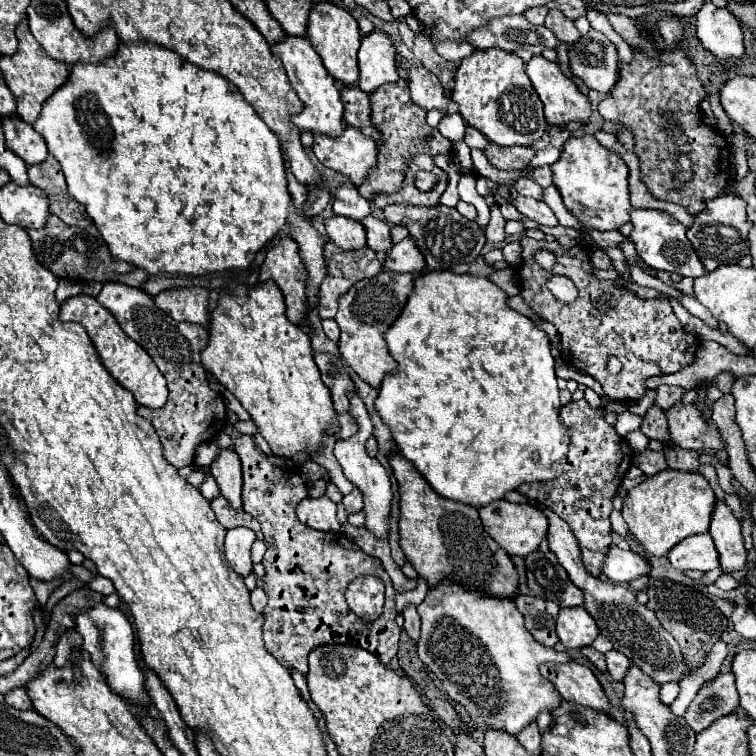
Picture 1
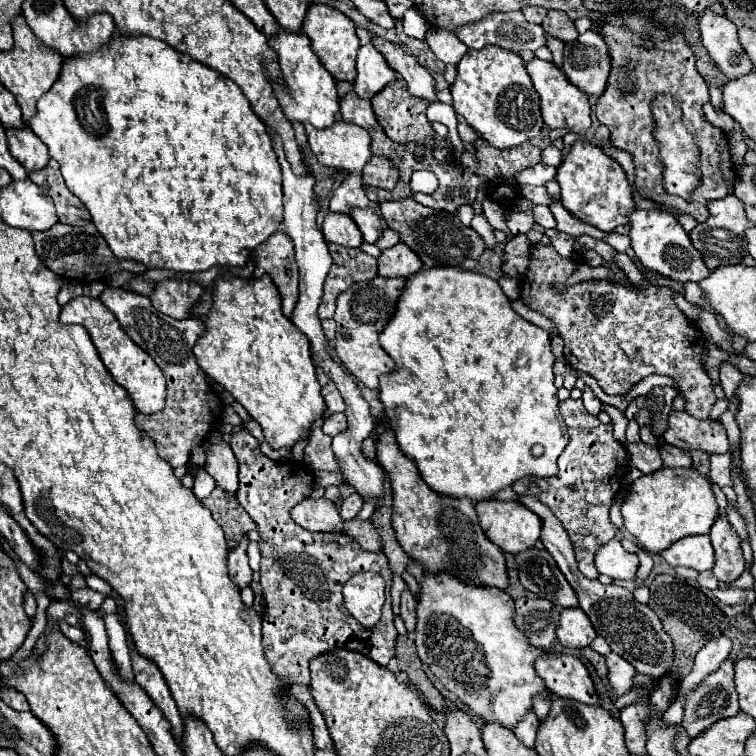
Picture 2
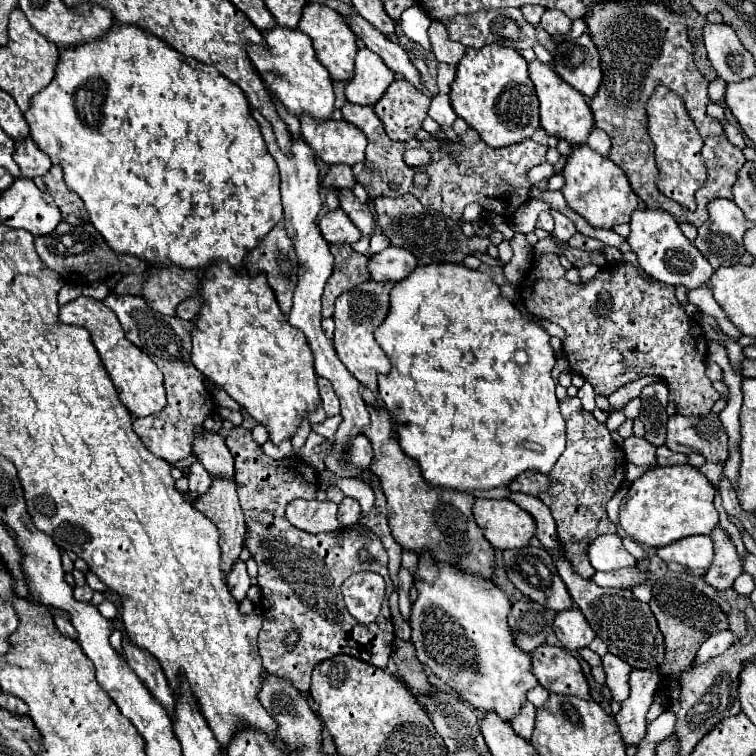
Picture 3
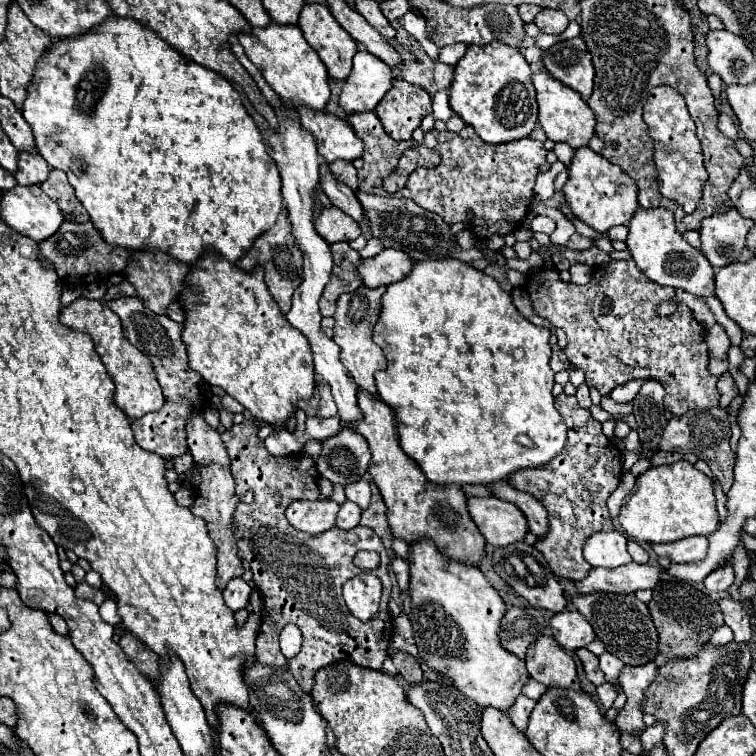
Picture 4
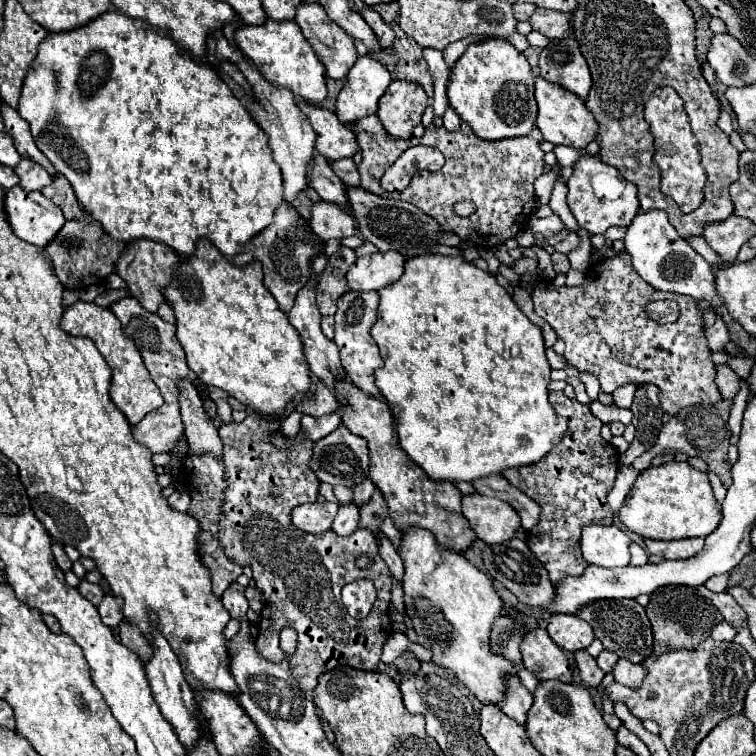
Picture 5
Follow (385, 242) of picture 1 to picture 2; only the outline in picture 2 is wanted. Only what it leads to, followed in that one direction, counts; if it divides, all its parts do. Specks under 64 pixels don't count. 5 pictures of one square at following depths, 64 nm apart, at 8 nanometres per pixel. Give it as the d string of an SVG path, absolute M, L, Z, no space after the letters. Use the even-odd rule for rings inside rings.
M356 208L356 210L350 212L350 216L352 216L354 222L358 224L362 236L364 236L364 242L368 242L368 244L376 244L378 238L382 236L384 228L386 228L384 222L382 222L370 208L366 208L366 210Z

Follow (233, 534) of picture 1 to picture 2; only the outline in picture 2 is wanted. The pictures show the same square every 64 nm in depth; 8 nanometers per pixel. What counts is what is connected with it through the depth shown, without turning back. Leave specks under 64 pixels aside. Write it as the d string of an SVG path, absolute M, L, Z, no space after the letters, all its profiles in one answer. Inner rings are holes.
M248 534L240 536L240 544L236 544L236 548L230 548L228 552L228 572L232 576L232 580L244 588L252 582L252 568L248 564Z

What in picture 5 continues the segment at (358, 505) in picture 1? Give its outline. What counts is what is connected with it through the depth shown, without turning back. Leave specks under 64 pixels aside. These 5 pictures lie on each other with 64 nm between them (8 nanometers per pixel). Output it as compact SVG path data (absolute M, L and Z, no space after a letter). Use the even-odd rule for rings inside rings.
M348 502L348 504L342 504L338 514L336 514L336 520L332 524L332 530L340 536L350 536L352 530L358 528L358 520L360 520L360 514L358 514L358 506Z

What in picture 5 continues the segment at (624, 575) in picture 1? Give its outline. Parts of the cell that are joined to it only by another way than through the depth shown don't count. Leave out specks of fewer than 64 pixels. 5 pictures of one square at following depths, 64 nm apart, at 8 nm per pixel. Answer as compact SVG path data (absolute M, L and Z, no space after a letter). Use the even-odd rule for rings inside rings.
M588 524L582 530L582 556L588 564L614 568L614 566L626 566L630 562L628 552L630 538L616 526L598 526Z

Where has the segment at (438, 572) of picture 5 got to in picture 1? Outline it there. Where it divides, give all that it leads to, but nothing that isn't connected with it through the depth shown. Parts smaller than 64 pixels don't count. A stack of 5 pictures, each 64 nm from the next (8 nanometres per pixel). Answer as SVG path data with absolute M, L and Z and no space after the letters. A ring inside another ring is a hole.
M444 580L440 586L430 586L426 600L418 606L418 614L420 614L420 618L422 618L422 634L420 634L420 640L418 640L418 656L420 656L420 660L428 666L428 670L442 682L444 692L446 692L454 702L458 702L460 706L464 706L464 710L466 710L466 714L470 716L470 720L472 720L472 724L474 724L476 730L486 732L488 728L492 728L492 730L502 730L502 732L508 732L508 734L512 734L512 736L518 736L528 724L532 724L532 722L538 718L540 712L544 712L544 710L552 712L554 708L558 708L558 706L562 704L562 696L556 692L556 688L552 688L552 682L548 682L548 680L540 674L540 666L546 664L546 662L568 664L568 662L572 662L572 658L570 658L566 652L558 652L558 650L554 650L554 648L542 646L542 644L524 628L524 616L522 616L522 612L514 606L512 600L508 600L508 598L490 598L490 596L482 596L482 594L478 594L478 592L468 592L468 590L460 588L460 586L454 586L452 582Z

